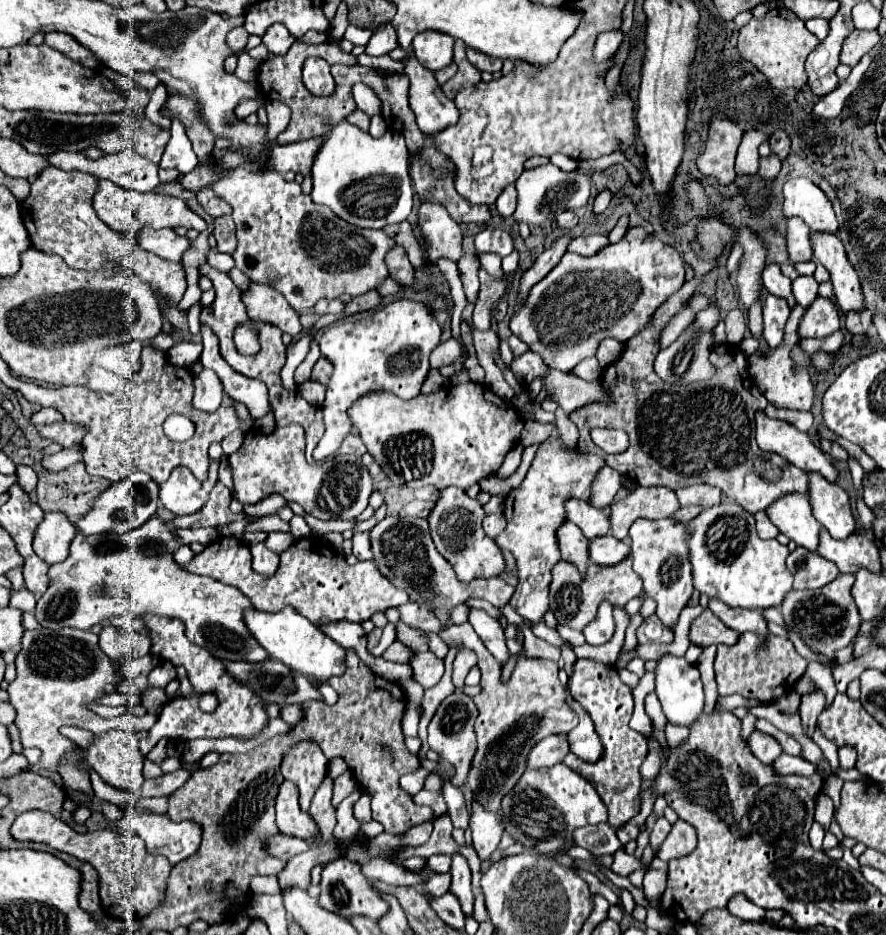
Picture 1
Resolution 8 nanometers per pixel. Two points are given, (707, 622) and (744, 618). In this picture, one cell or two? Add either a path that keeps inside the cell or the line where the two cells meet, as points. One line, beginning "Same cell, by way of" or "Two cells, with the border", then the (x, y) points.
Two cells, with the border (707, 608), (726, 627), (730, 627), (730, 629), (740, 633)

